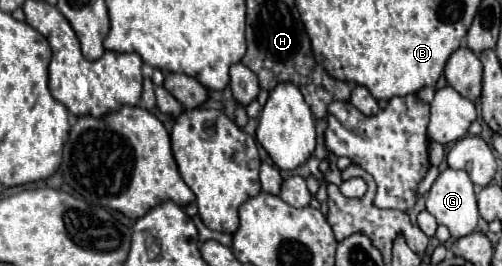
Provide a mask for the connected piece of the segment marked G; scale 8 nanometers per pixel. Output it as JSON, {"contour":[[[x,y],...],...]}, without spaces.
{"contour":[[[445,169],[427,193],[427,211],[459,239],[475,231],[479,221],[473,183],[465,171]]]}

